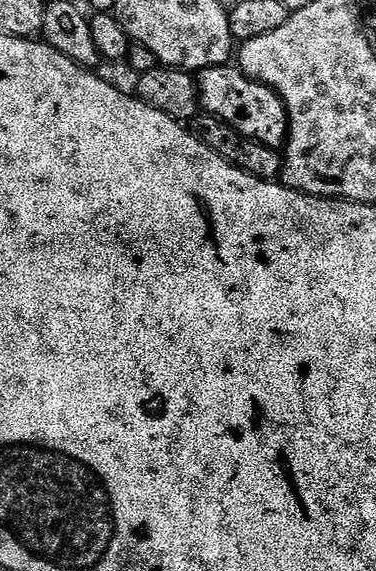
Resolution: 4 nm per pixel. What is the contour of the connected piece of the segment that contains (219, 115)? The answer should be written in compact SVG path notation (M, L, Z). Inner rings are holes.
M235 65L215 66L199 71L200 108L203 113L234 128L243 138L252 138L275 150L283 147L288 136L288 110L271 86L255 82Z

